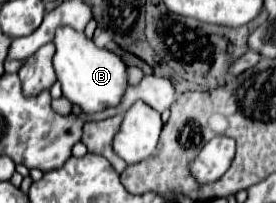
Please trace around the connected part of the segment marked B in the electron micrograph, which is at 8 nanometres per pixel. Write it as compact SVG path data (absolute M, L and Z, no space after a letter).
M61 26L55 30L55 56L53 56L53 68L57 74L57 80L63 88L63 96L69 102L75 102L81 106L85 114L95 114L105 108L113 108L121 102L121 96L127 88L127 74L125 64L119 56L105 48L97 48L93 40L89 40L83 32L77 32L69 26Z

